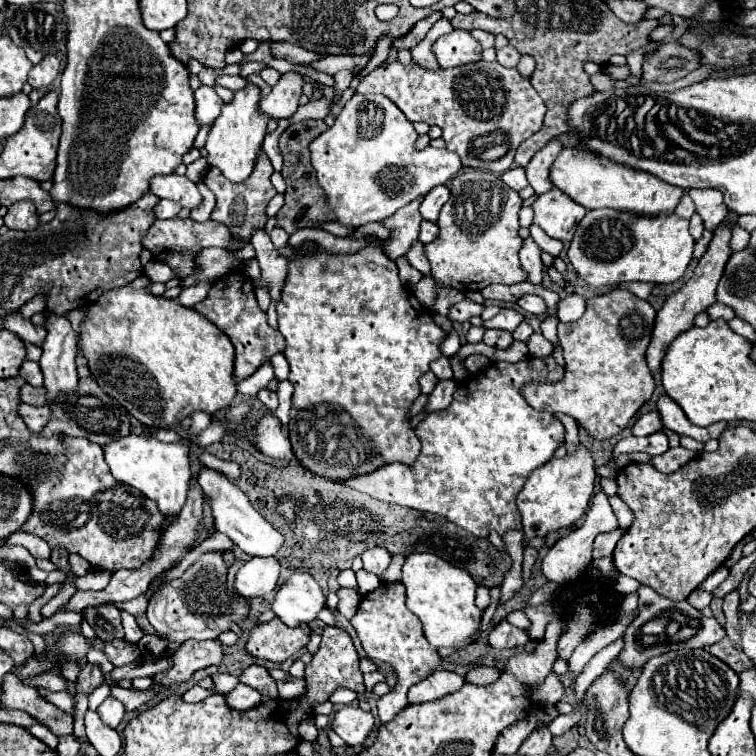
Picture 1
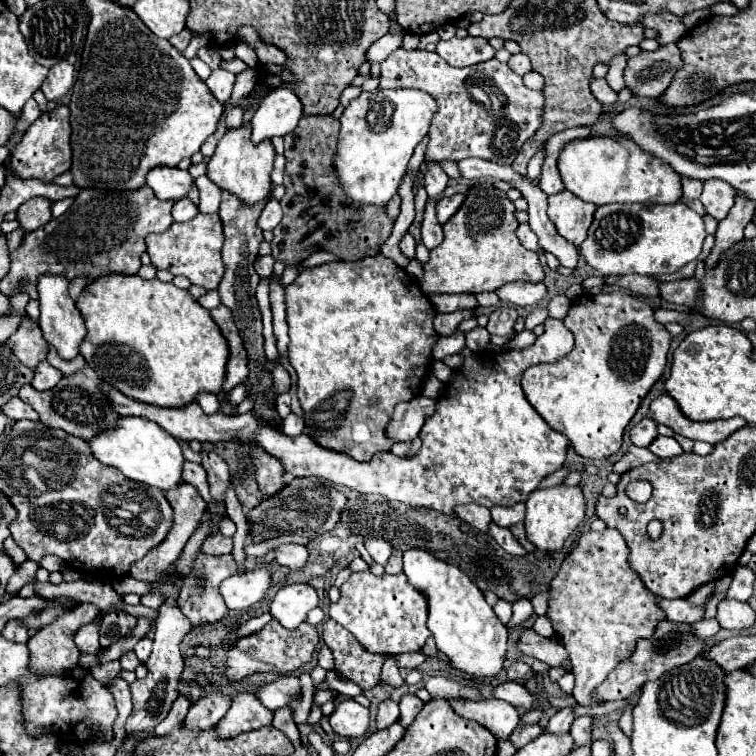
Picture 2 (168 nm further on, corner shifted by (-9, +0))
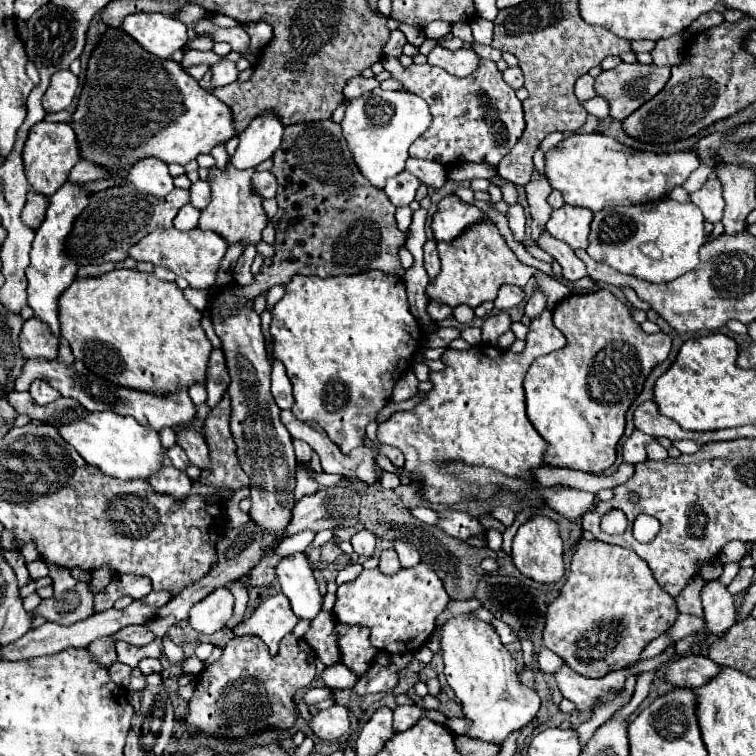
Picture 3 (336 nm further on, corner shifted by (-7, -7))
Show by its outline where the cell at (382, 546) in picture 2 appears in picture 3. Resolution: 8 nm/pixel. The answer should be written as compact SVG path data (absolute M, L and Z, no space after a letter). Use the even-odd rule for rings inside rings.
M359 530L351 538L351 546L359 556L373 556L375 554L375 534L369 530Z

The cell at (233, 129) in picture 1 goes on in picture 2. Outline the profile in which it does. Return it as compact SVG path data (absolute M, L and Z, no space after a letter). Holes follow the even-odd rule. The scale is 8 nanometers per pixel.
M243 123L237 129L229 129L225 137L217 143L213 157L207 163L207 177L221 189L235 193L243 203L253 205L271 193L271 171L273 171L275 149L271 141L251 143L251 125Z

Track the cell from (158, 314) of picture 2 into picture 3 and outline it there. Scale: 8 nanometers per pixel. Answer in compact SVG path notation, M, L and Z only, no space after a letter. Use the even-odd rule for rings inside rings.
M113 270L107 274L99 276L89 276L89 278L75 278L75 282L63 292L63 298L59 298L59 322L61 322L61 334L67 338L73 354L77 360L81 360L93 374L105 378L107 382L125 386L125 388L135 388L143 392L155 392L155 394L169 394L177 390L179 386L191 386L191 384L205 384L205 370L211 354L211 342L205 336L205 330L201 326L201 312L185 298L183 290L177 288L175 282L167 282L157 278L155 274L145 274L139 270Z

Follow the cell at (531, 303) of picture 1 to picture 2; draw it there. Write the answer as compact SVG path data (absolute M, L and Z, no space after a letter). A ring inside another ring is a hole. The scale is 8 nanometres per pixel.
M515 281L509 283L501 289L497 289L497 295L501 301L509 301L513 305L521 305L521 307L533 307L539 305L541 299L545 299L547 295L547 287L543 283L523 283L523 281Z

